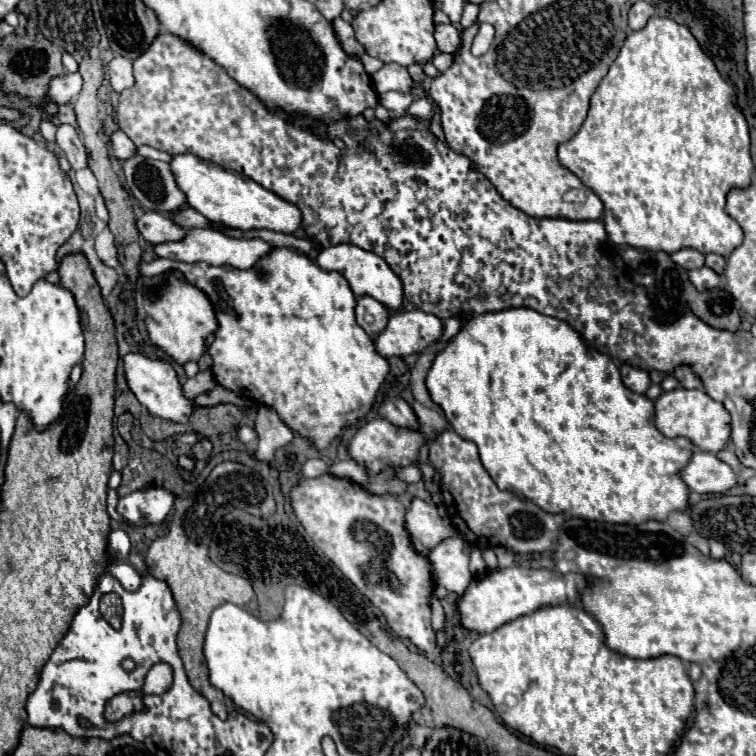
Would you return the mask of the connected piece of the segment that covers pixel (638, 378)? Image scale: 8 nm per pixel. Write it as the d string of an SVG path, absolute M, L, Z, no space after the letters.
M624 364L620 368L620 372L622 372L624 386L628 386L632 392L646 394L646 390L650 388L650 376L648 376L646 370L640 370L640 368L634 368L630 364Z

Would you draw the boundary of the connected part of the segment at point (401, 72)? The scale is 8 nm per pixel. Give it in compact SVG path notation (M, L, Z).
M395 64L392 72L386 72L384 76L374 79L374 90L376 90L376 94L384 94L384 92L390 92L390 90L406 92L406 90L412 88L412 84L414 84L414 82L412 82L412 78L408 76L406 68Z

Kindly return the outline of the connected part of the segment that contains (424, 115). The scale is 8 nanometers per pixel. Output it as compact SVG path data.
M422 98L422 100L418 100L418 102L412 102L408 114L414 116L414 118L418 118L418 120L432 120L434 108L432 108L432 104L430 104L426 98Z

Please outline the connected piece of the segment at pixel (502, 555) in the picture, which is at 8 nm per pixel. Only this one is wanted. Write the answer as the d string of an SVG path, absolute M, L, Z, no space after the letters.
M502 546L496 548L496 556L498 556L498 568L508 568L514 564L514 554Z

